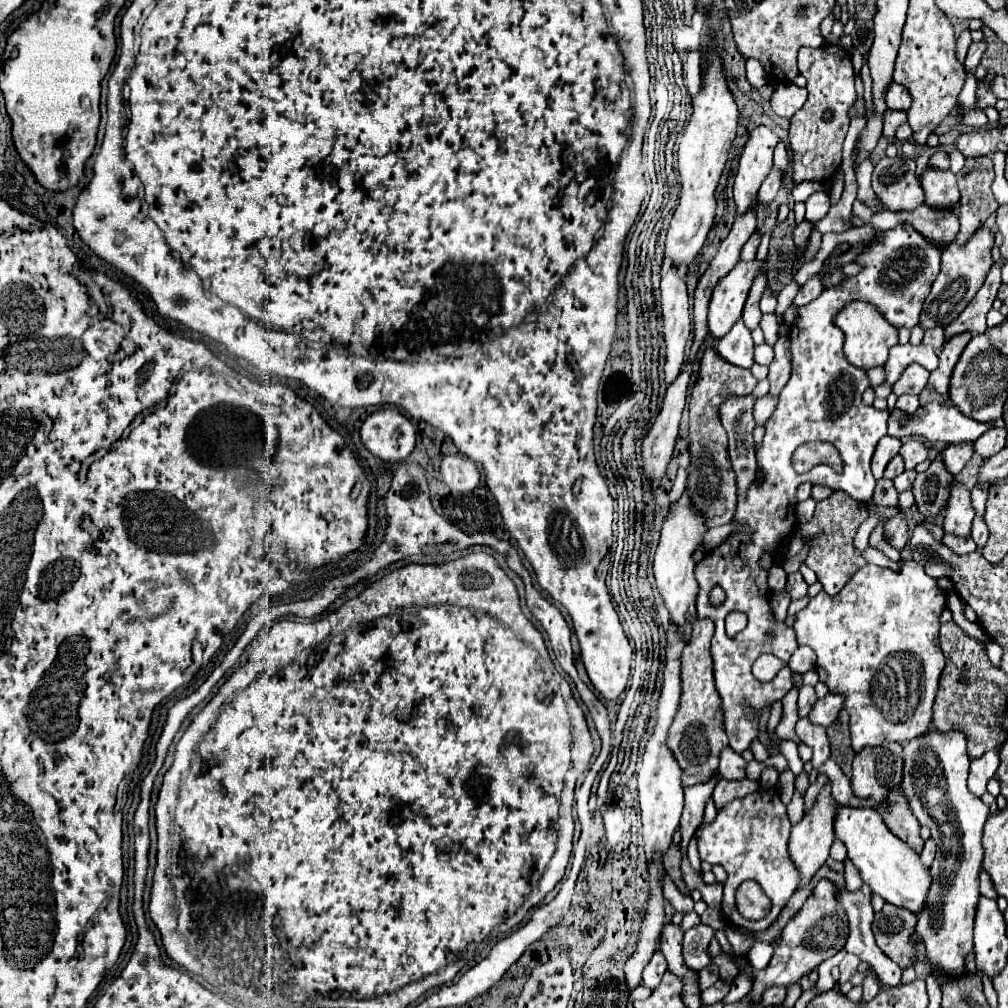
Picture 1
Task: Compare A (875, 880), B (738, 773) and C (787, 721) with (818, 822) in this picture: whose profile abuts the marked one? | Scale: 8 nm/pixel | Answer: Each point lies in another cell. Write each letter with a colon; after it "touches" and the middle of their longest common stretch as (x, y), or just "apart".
A: touches (833, 822)
B: apart
C: apart

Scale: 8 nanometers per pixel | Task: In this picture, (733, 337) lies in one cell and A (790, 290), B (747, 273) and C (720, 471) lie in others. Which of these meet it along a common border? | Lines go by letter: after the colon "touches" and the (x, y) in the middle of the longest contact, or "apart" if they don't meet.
A: apart
B: touches (729, 329)
C: touches (729, 361)

